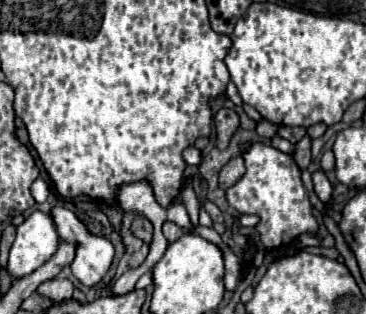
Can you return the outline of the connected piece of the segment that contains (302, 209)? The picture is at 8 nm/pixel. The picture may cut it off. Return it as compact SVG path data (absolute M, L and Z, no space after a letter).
M252 144L244 152L246 174L244 178L226 190L226 198L230 206L234 206L242 214L260 216L260 224L256 226L266 248L278 248L282 244L292 242L300 234L316 234L318 224L312 216L312 206L308 200L308 192L300 180L300 168L294 158L266 144Z

